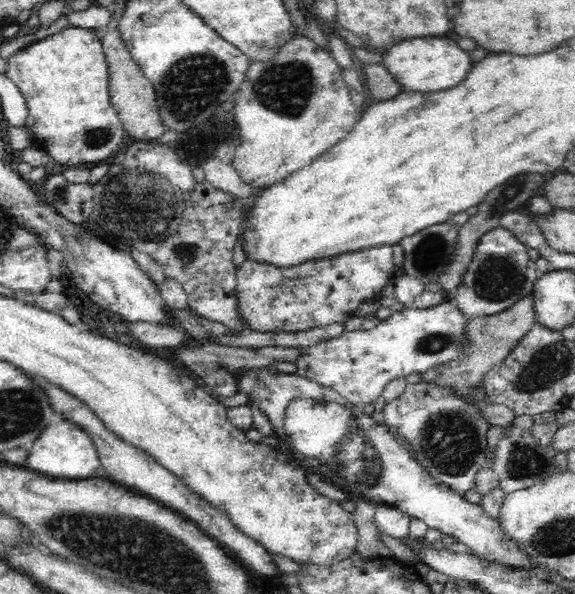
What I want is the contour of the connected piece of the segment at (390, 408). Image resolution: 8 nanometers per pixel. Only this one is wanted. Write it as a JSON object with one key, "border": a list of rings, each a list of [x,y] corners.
{"border":[[[407,384],[398,398],[389,401],[382,409],[384,424],[403,438],[411,447],[411,455],[436,481],[447,484],[464,497],[474,489],[475,478],[491,461],[488,452],[491,425],[478,416],[472,404],[451,395],[434,384]]]}

